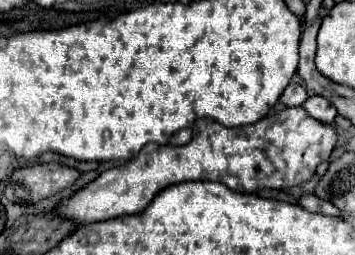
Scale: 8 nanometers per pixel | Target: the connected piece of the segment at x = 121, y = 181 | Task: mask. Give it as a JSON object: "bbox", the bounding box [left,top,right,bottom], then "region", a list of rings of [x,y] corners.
{"bbox":[57,106,337,224],"region":[[[301,106],[269,114],[255,124],[227,128],[215,120],[199,118],[193,126],[193,138],[185,146],[147,144],[139,156],[123,166],[105,170],[73,198],[57,206],[59,214],[79,224],[101,222],[125,214],[137,214],[147,208],[157,192],[171,184],[187,180],[223,182],[235,192],[255,192],[257,188],[291,188],[315,176],[321,162],[327,162],[337,144],[333,126],[315,122]]]}

